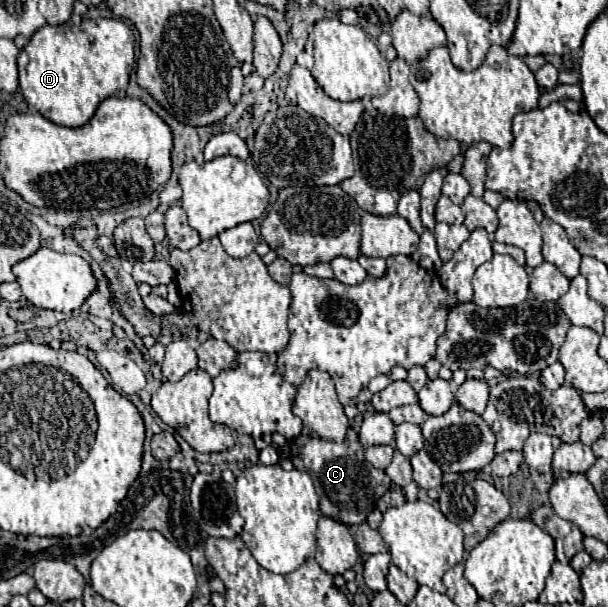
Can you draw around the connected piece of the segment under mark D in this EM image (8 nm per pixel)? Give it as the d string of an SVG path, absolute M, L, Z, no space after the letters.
M86 18L82 20L80 26L72 24L44 26L30 38L28 46L18 54L20 92L28 102L28 106L40 112L50 122L70 128L84 126L94 116L102 100L114 96L118 90L126 90L134 64L134 42L136 36L132 28L116 18L96 18L96 20Z

